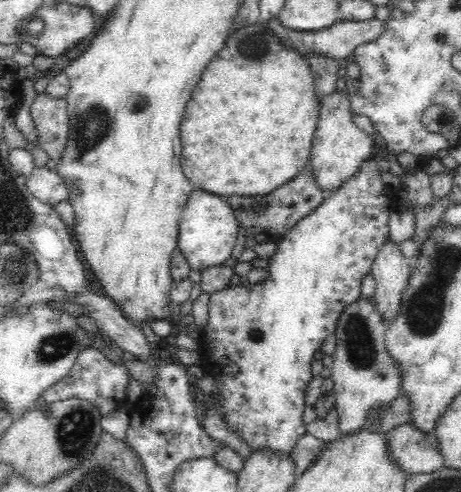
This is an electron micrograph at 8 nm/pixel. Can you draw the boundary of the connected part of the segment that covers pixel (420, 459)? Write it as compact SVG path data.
M410 421L394 426L386 432L385 437L391 457L408 475L434 472L445 467L445 460L439 451L439 444L436 442L434 448L422 450L418 446L418 432L412 429Z

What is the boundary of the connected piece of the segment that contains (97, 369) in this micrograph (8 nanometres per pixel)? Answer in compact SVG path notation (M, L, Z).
M86 347L78 355L75 365L68 371L68 374L62 376L56 384L52 384L40 394L40 403L48 404L68 398L80 398L92 401L102 415L108 414L125 405L128 376L128 370L122 364L108 360L105 354L97 348Z

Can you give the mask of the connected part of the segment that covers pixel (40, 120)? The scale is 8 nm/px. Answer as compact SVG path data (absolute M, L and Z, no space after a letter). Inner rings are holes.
M45 91L38 92L30 104L30 115L36 128L37 145L48 153L50 159L60 160L66 150L68 138L70 138L67 97L56 98Z

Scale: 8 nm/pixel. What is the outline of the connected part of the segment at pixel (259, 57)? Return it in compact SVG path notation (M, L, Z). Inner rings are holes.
M256 22L256 24L248 24L248 26L230 30L222 50L208 63L208 66L205 66L201 79L194 87L190 100L186 104L183 120L179 127L182 146L181 167L190 183L194 188L197 187L226 198L231 195L252 197L270 195L270 192L273 192L278 186L292 181L296 174L309 164L313 136L321 107L321 101L315 94L315 82L306 57L297 50L282 44L282 41L267 27L266 22Z

